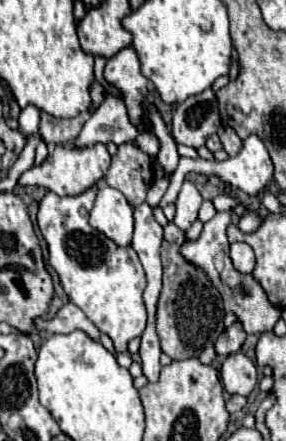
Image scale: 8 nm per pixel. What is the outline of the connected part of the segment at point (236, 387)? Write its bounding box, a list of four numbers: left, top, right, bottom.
[221,352,257,396]

